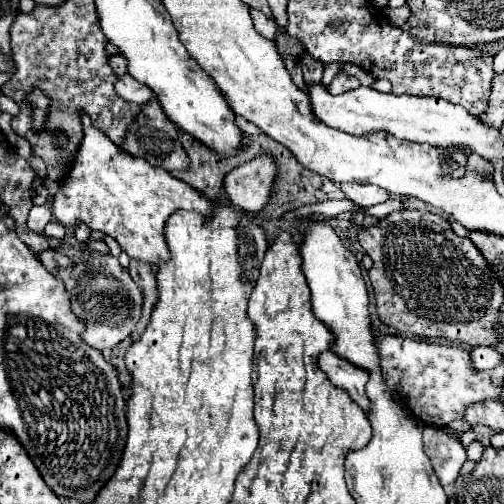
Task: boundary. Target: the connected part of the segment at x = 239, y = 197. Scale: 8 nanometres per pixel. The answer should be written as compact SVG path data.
M263 154L231 170L223 180L223 188L227 190L229 202L235 208L241 208L245 212L259 212L269 202L275 174L277 166L273 158Z

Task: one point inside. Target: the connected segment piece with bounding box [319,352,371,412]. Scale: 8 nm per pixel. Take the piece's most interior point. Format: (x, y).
(341, 372)

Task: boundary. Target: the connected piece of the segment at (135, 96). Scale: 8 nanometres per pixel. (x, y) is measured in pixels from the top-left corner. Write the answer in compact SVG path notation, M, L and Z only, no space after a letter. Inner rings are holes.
M129 74L125 76L119 76L119 82L115 84L115 90L121 98L125 98L127 102L133 102L133 104L139 104L143 106L145 102L149 102L153 98L153 92L151 88L143 86L141 82L137 82L135 78L131 78Z

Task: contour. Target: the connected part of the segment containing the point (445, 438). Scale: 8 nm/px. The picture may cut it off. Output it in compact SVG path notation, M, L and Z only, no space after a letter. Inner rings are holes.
M435 426L425 428L423 442L425 442L425 454L429 456L441 486L455 484L461 466L467 460L463 444L451 438L443 428L435 428Z

